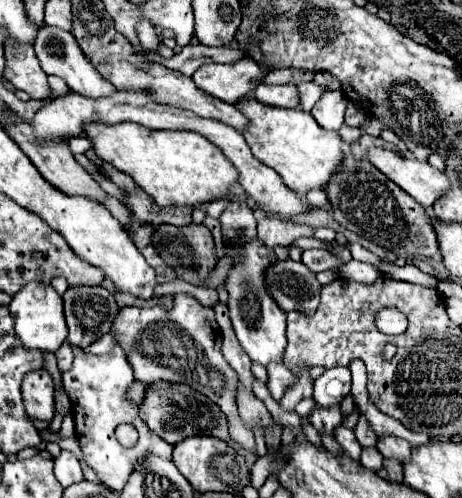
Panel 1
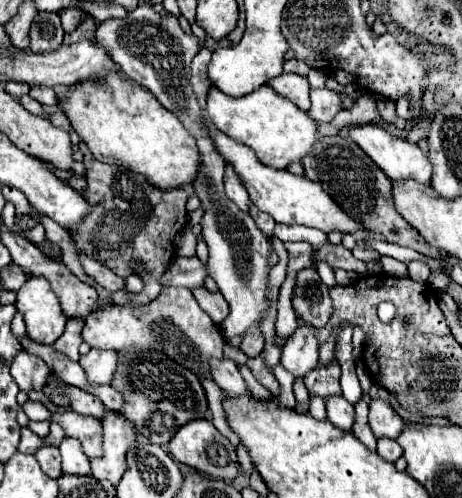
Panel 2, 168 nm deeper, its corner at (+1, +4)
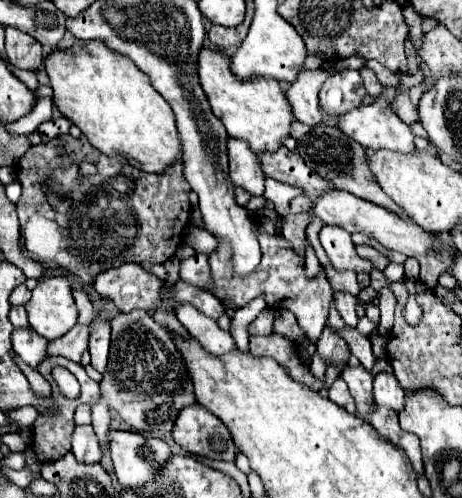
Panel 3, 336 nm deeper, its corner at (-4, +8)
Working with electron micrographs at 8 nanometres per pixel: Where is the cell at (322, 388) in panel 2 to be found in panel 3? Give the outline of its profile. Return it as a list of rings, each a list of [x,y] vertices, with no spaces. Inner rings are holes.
[[[329,326],[321,332],[321,340],[317,340],[317,352],[323,358],[327,358],[329,364],[339,362],[341,368],[347,366],[347,360],[351,356],[347,342],[337,332],[333,332]]]

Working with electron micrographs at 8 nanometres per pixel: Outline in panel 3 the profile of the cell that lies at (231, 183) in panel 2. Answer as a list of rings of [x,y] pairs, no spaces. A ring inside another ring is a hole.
[[[227,138],[229,154],[229,178],[235,186],[241,186],[251,196],[263,196],[265,174],[257,164],[257,156],[249,150],[245,140]]]

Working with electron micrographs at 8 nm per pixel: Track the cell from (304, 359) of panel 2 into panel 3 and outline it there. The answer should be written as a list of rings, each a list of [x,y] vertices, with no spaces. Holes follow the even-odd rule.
[[[255,220],[253,226],[257,240],[261,244],[261,262],[255,268],[255,272],[247,274],[247,276],[237,276],[233,274],[233,266],[231,266],[231,246],[225,240],[219,240],[219,246],[209,254],[209,266],[211,266],[211,280],[213,280],[213,288],[215,288],[215,296],[221,300],[225,298],[233,310],[243,308],[245,304],[249,304],[253,298],[263,296],[269,308],[285,309],[295,314],[299,326],[305,330],[305,336],[311,342],[317,342],[317,338],[321,336],[321,330],[325,328],[327,316],[329,316],[329,306],[333,302],[333,288],[327,280],[327,274],[321,272],[315,278],[309,278],[305,274],[305,260],[293,250],[293,246],[283,238],[283,234],[267,234],[259,220]]]

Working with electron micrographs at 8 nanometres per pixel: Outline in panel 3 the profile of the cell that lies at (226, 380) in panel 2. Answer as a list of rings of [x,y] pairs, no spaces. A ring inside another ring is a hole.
[[[179,304],[175,308],[175,316],[189,330],[189,334],[201,342],[201,346],[207,352],[219,356],[219,354],[231,352],[235,348],[231,334],[221,330],[215,320],[211,320],[209,316],[199,312],[193,304]]]

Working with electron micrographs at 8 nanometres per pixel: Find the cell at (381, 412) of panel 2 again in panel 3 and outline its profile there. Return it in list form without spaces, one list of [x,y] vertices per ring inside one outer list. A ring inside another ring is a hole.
[[[383,370],[383,372],[379,372],[375,376],[373,398],[375,398],[375,404],[389,406],[395,412],[399,412],[403,408],[403,404],[405,404],[405,390],[401,388],[401,384],[397,382],[393,372]]]

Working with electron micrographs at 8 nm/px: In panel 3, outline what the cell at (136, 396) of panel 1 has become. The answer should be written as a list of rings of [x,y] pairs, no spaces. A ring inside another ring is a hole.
[[[13,306],[9,310],[9,320],[11,320],[13,326],[27,326],[29,324],[27,322],[27,312],[25,312],[23,306]]]

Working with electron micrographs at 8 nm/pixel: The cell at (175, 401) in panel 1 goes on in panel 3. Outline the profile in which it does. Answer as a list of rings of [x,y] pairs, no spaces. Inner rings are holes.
[[[133,310],[129,314],[117,314],[111,320],[111,350],[109,350],[109,362],[107,370],[103,374],[101,382],[101,396],[107,402],[107,406],[115,408],[119,416],[137,432],[163,438],[171,432],[175,418],[181,408],[195,404],[195,394],[193,394],[193,384],[187,374],[185,362],[181,360],[179,350],[175,348],[175,342],[161,324],[157,324],[149,312],[145,310]]]

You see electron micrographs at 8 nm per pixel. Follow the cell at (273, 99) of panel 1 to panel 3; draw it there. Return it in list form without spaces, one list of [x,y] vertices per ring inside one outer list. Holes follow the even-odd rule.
[[[305,70],[285,92],[299,122],[307,126],[317,126],[323,122],[323,110],[319,106],[319,88],[327,80],[327,72]]]

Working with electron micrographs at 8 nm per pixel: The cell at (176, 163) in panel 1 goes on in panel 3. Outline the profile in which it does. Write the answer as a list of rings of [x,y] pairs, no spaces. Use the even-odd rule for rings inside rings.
[[[77,40],[69,48],[55,48],[45,60],[45,70],[53,88],[53,102],[63,116],[67,116],[83,136],[107,156],[131,156],[139,162],[139,168],[145,172],[163,172],[169,164],[181,158],[181,142],[177,136],[175,116],[171,106],[161,98],[161,94],[151,86],[149,78],[129,60],[127,56],[107,48],[101,40]]]

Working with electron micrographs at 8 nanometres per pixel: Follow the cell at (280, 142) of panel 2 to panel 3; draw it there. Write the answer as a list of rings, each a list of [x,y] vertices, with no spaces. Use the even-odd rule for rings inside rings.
[[[215,48],[199,50],[197,74],[213,114],[223,122],[229,136],[243,138],[253,152],[263,152],[263,150],[273,152],[283,144],[281,140],[289,136],[293,112],[275,78],[253,76],[241,80],[231,72],[229,56]]]

